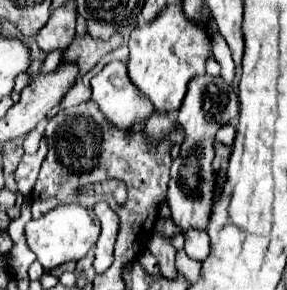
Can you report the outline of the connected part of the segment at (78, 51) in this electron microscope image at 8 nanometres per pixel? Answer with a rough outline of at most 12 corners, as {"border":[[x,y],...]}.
{"border":[[77,19],[75,39],[63,61],[77,61],[81,79],[103,55],[121,47],[123,35],[107,41],[91,37],[85,19]]}

